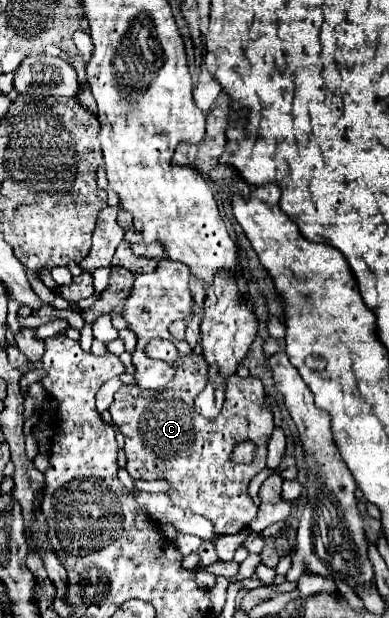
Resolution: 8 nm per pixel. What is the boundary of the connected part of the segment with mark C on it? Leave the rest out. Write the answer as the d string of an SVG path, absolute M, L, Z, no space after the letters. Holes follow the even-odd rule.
M239 376L229 378L227 382L227 398L223 404L221 414L211 420L205 420L195 412L193 406L187 406L183 402L167 402L167 390L141 390L139 386L121 386L115 392L115 402L111 404L111 416L113 422L119 426L119 430L125 436L125 454L127 464L125 470L135 480L167 480L171 484L169 496L177 508L191 510L195 514L205 516L213 522L213 528L217 534L237 534L249 526L249 522L257 516L257 506L253 504L253 498L249 496L247 488L255 474L259 474L265 468L267 460L267 442L273 432L273 412L265 402L265 388L259 378L245 378L241 382ZM251 440L257 446L257 456L251 464L233 464L231 452L237 442Z

